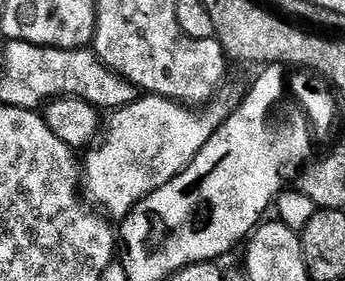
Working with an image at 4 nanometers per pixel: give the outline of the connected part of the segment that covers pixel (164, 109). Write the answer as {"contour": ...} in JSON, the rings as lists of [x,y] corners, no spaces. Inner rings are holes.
{"contour":[[[138,96],[123,110],[113,111],[109,115],[110,123],[107,126],[105,123],[100,141],[89,151],[91,154],[87,156],[86,162],[84,158],[84,165],[80,170],[80,186],[84,191],[85,201],[105,212],[111,219],[125,219],[137,202],[144,201],[152,192],[164,188],[164,184],[171,182],[177,174],[184,172],[184,168],[188,168],[188,164],[192,164],[192,160],[196,160],[200,148],[208,144],[214,131],[226,121],[228,106],[217,102],[198,109],[180,102],[172,102],[169,98]]]}

